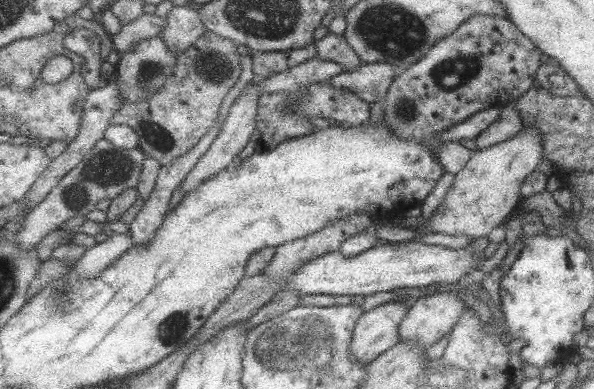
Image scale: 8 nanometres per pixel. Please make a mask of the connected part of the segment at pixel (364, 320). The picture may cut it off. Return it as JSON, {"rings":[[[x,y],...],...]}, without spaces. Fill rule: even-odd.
{"rings":[[[386,302],[361,313],[354,327],[350,357],[359,364],[370,364],[399,343],[399,326],[409,307],[405,303]]]}

